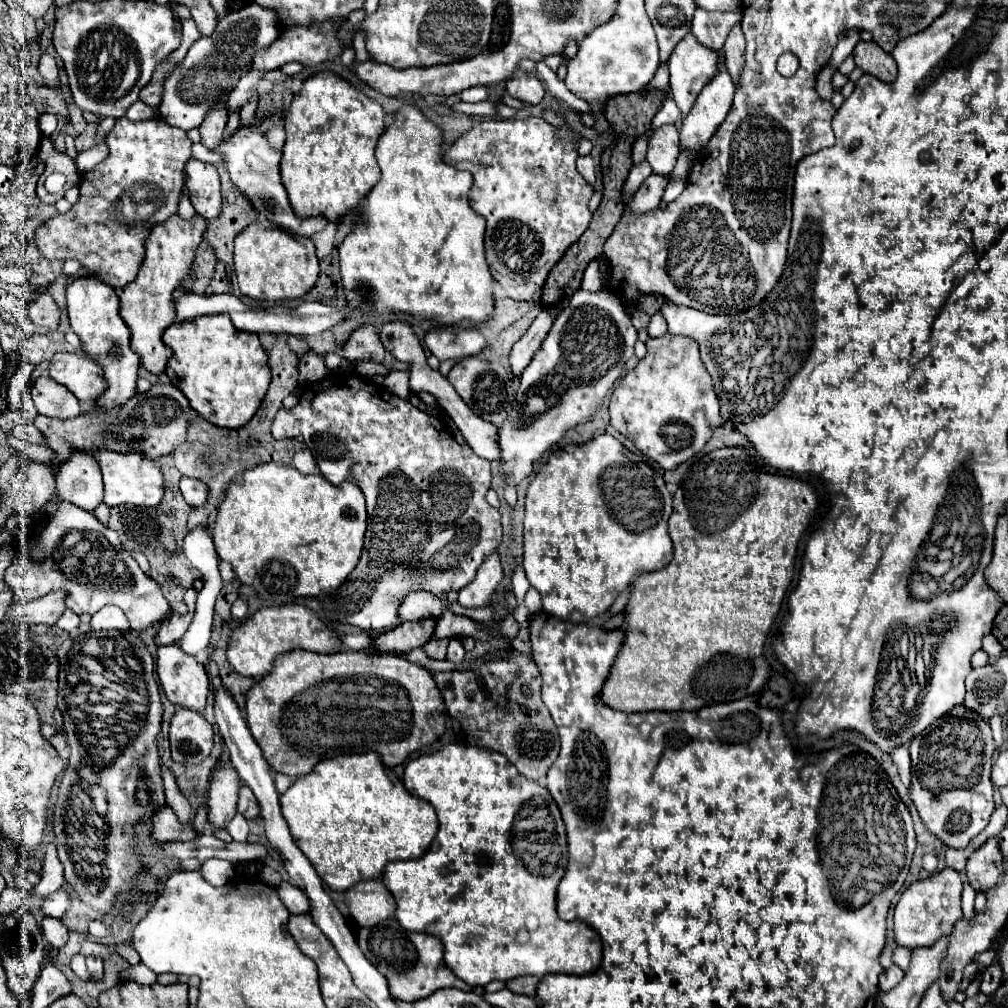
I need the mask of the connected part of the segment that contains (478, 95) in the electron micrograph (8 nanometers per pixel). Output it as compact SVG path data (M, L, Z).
M471 87L467 91L461 93L461 101L469 101L469 103L477 103L477 101L485 101L489 95L487 87Z

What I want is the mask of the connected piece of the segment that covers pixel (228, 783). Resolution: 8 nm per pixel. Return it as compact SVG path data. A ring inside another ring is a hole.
M219 763L213 769L213 779L209 785L209 823L215 829L227 829L229 821L237 813L237 791L239 777L231 763Z

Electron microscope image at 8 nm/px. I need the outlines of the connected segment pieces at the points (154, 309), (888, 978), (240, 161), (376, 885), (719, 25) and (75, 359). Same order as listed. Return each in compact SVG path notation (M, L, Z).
M173 215L163 225L155 225L145 241L145 261L139 269L137 281L129 283L121 295L121 317L129 325L131 331L131 349L139 353L141 367L145 367L153 375L161 375L171 357L171 349L167 349L161 341L163 331L173 323L173 289L191 273L191 263L195 259L195 249L203 241L205 219L195 215L185 221L179 215Z
M891 965L889 969L885 969L885 971L881 973L881 977L879 977L879 989L881 989L881 991L893 989L893 987L903 979L904 975L903 969L899 969L897 965Z
M255 119L255 121L247 123L245 129L247 129L247 133L241 133L241 129L239 129L233 135L223 139L223 143L217 149L219 157L215 159L215 163L217 161L225 163L233 185L245 195L245 199L253 205L253 209L261 217L265 217L267 221L271 221L271 223L275 223L275 225L279 225L279 227L283 227L283 229L287 229L287 231L291 231L295 235L303 235L303 237L311 237L315 231L321 231L327 225L327 221L323 217L311 217L311 219L301 221L293 213L293 209L291 209L291 205L287 201L287 193L283 191L281 173L279 173L281 151L277 151L277 149L273 149L269 145L261 121Z
M369 879L353 885L345 893L345 905L361 927L377 925L395 913L395 899L379 879Z
M695 9L693 15L693 25L691 25L691 35L699 37L699 43L712 49L713 51L721 51L727 33L731 31L731 27L741 21L743 13L741 11L733 11L733 13L719 13L719 11L703 11L703 9Z
M57 353L49 375L81 401L95 401L107 389L101 365L83 353Z

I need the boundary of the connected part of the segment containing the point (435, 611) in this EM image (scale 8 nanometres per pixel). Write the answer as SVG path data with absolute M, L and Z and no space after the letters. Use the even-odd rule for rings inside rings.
M417 591L417 593L409 593L397 613L401 617L401 621L417 621L417 619L423 619L423 617L435 617L439 619L445 611L445 603L433 595L433 593L427 593L427 591Z

